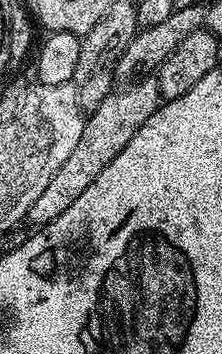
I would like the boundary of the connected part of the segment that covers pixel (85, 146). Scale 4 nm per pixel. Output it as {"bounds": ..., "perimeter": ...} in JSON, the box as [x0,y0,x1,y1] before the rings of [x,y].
{"bounds":[26,74,162,226],"perimeter":[[[148,74],[143,78],[133,80],[136,80],[133,84],[113,90],[103,100],[102,106],[98,106],[98,110],[87,113],[82,126],[82,138],[78,138],[74,151],[70,153],[70,158],[62,162],[58,174],[50,178],[46,190],[42,190],[34,206],[30,206],[26,217],[27,223],[32,223],[32,226],[43,226],[54,222],[54,218],[64,213],[94,183],[94,178],[98,178],[98,174],[102,174],[102,170],[106,170],[106,166],[110,166],[110,162],[114,162],[114,158],[122,154],[130,138],[134,138],[134,134],[138,134],[138,130],[146,126],[146,118],[150,118],[150,114],[159,110],[162,97],[155,75]]]}

